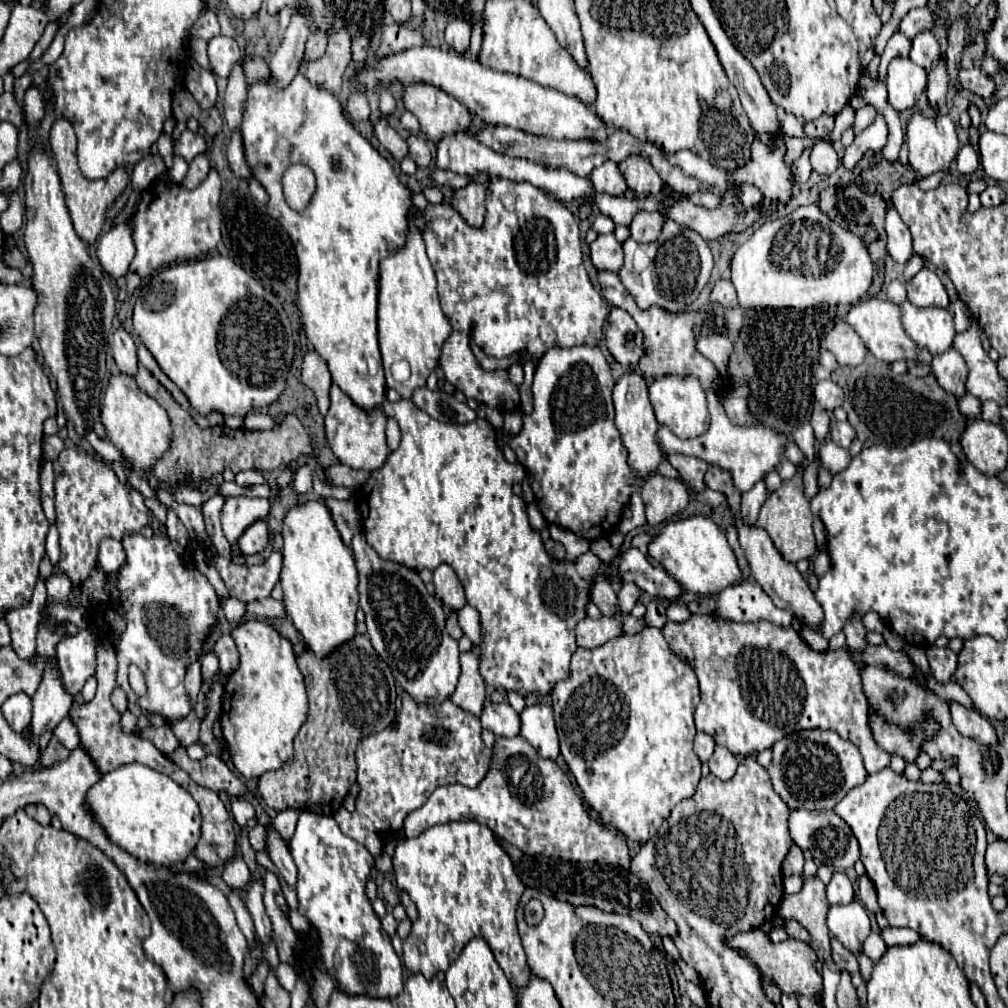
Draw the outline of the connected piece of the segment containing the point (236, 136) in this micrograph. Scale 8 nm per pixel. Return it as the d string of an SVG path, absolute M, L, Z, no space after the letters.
M237 130L231 132L231 138L229 138L229 144L227 144L227 160L229 160L229 168L233 170L235 176L239 178L249 178L251 176L251 170L245 162L245 152L243 152L243 138Z

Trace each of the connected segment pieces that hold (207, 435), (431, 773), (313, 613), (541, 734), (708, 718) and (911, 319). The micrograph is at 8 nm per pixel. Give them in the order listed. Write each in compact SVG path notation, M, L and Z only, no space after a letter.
M141 368L135 374L137 386L141 390L145 390L149 396L153 396L169 414L171 418L171 426L173 426L173 440L171 440L171 448L163 454L161 462L155 464L153 474L159 478L159 482L163 486L173 486L175 482L183 482L185 474L191 474L195 482L199 482L201 478L211 478L215 474L221 474L225 468L237 472L243 470L277 470L277 468L285 468L289 462L297 460L297 456L305 454L305 456L315 456L313 446L309 442L309 434L303 428L301 420L295 414L287 414L285 422L279 424L275 430L259 430L259 432L251 432L251 430L229 430L227 426L215 426L213 428L201 428L191 414L173 400L173 396L167 392L165 386L161 386L153 374L147 368Z
M403 694L403 706L395 716L395 724L385 728L383 732L363 738L355 750L355 760L357 760L357 784L359 784L355 810L349 812L347 808L341 806L333 818L343 834L363 844L373 858L381 858L385 836L399 832L403 828L405 818L417 808L421 808L435 788L453 782L471 788L477 786L489 770L491 750L483 746L479 718L453 704L451 698L437 704L427 704L427 702L415 702L409 694Z
M305 500L291 506L283 518L283 568L281 588L289 618L299 630L305 646L317 656L333 652L337 644L355 636L357 612L357 568L351 550L343 544L331 510L323 500Z
M547 704L525 706L521 716L521 736L543 756L557 758L559 756L559 740L553 720L553 708Z
M693 614L687 622L683 624L673 624L673 622L667 622L667 626L663 628L663 634L665 638L669 640L669 646L673 648L673 652L677 652L677 656L681 658L687 658L693 662L693 670L699 678L699 686L701 686L701 702L695 710L695 726L697 730L705 732L705 734L711 734L715 738L717 744L723 744L727 746L735 756L755 756L759 752L763 752L765 748L771 748L773 742L777 742L781 736L787 736L787 734L793 734L793 732L799 732L799 730L833 730L837 732L841 738L853 742L861 756L863 756L863 762L865 762L865 770L867 774L877 774L879 770L887 768L889 766L889 760L891 756L883 750L883 748L877 748L877 744L873 744L873 738L869 736L869 704L867 704L867 698L861 690L861 678L857 676L859 668L849 660L849 654L847 650L835 650L835 652L829 652L829 654L821 654L821 652L815 652L811 650L803 638L795 632L793 626L777 626L773 622L767 622L767 620L759 620L759 622L749 622L749 624L737 624L737 622L729 622L729 620L723 620L723 618L717 618L713 614Z
M909 300L901 302L899 308L903 328L917 346L929 350L931 354L941 354L951 348L955 328L953 316L945 308L919 308L913 306Z

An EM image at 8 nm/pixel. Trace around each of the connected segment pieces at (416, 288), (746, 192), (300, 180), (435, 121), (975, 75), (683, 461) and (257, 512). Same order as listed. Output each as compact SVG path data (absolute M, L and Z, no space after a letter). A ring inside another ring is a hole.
M415 224L407 230L407 242L389 258L379 264L379 348L383 356L383 368L387 386L397 390L401 398L411 398L411 392L419 386L425 386L429 372L439 364L441 346L451 332L451 324L441 312L437 298L435 272L425 252L425 242ZM397 360L407 360L411 364L411 378L405 382L395 382L389 368Z
M741 186L741 200L743 204L757 204L761 200L761 192L757 192L757 188Z
M291 164L283 174L283 192L285 200L293 210L305 208L309 204L315 188L315 176L303 164Z
M403 84L403 104L419 118L421 132L433 142L471 126L469 110L457 98L433 84Z
M971 68L971 70L961 70L959 72L959 80L961 80L961 86L969 92L973 92L975 96L979 98L991 98L997 90L997 84L991 76L983 74L981 68Z
M667 454L669 464L681 474L681 480L691 484L695 490L703 490L703 474L705 474L705 460L685 454Z
M228 497L221 514L221 526L225 538L235 544L239 536L257 520L265 520L269 512L267 498Z

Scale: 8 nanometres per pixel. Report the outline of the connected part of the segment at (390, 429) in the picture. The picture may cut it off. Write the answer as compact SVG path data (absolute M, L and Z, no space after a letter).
M393 418L387 420L387 428L385 428L385 434L387 434L387 446L389 446L389 452L395 452L399 448L399 438L401 438L401 432L397 428L397 422Z

